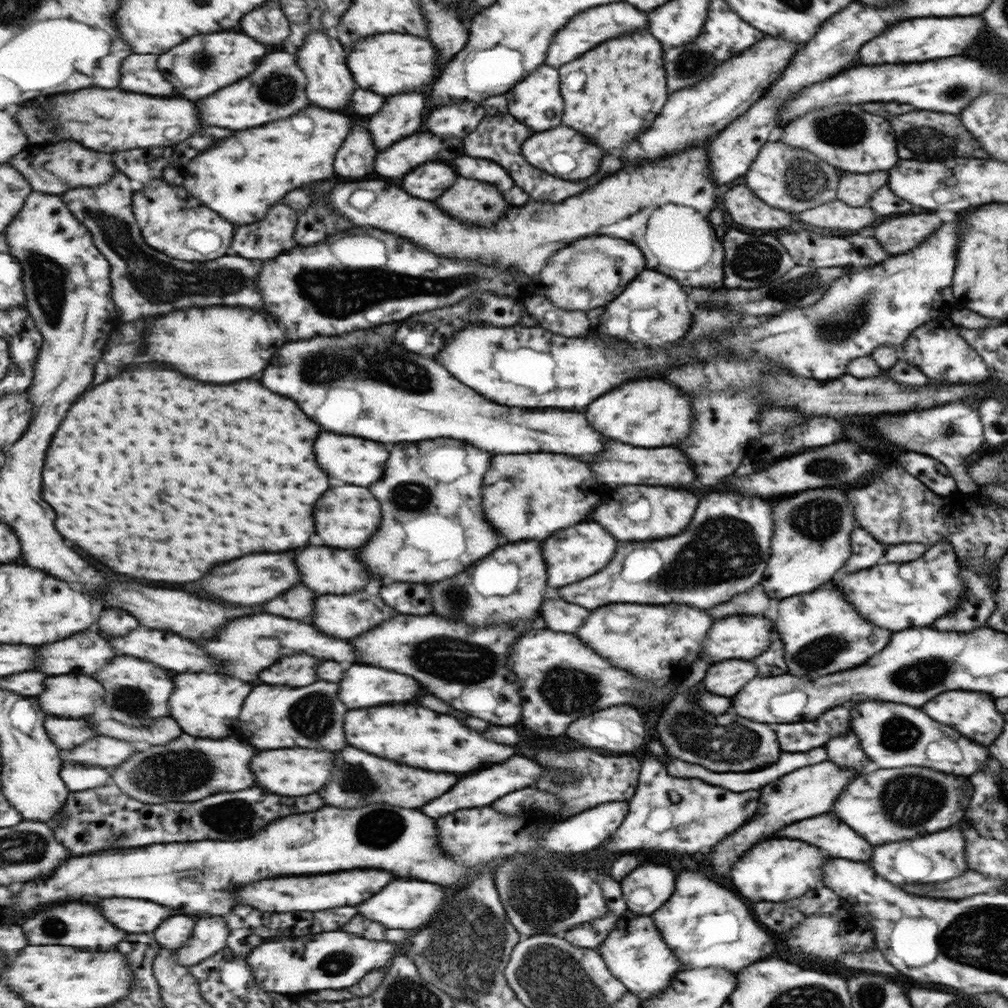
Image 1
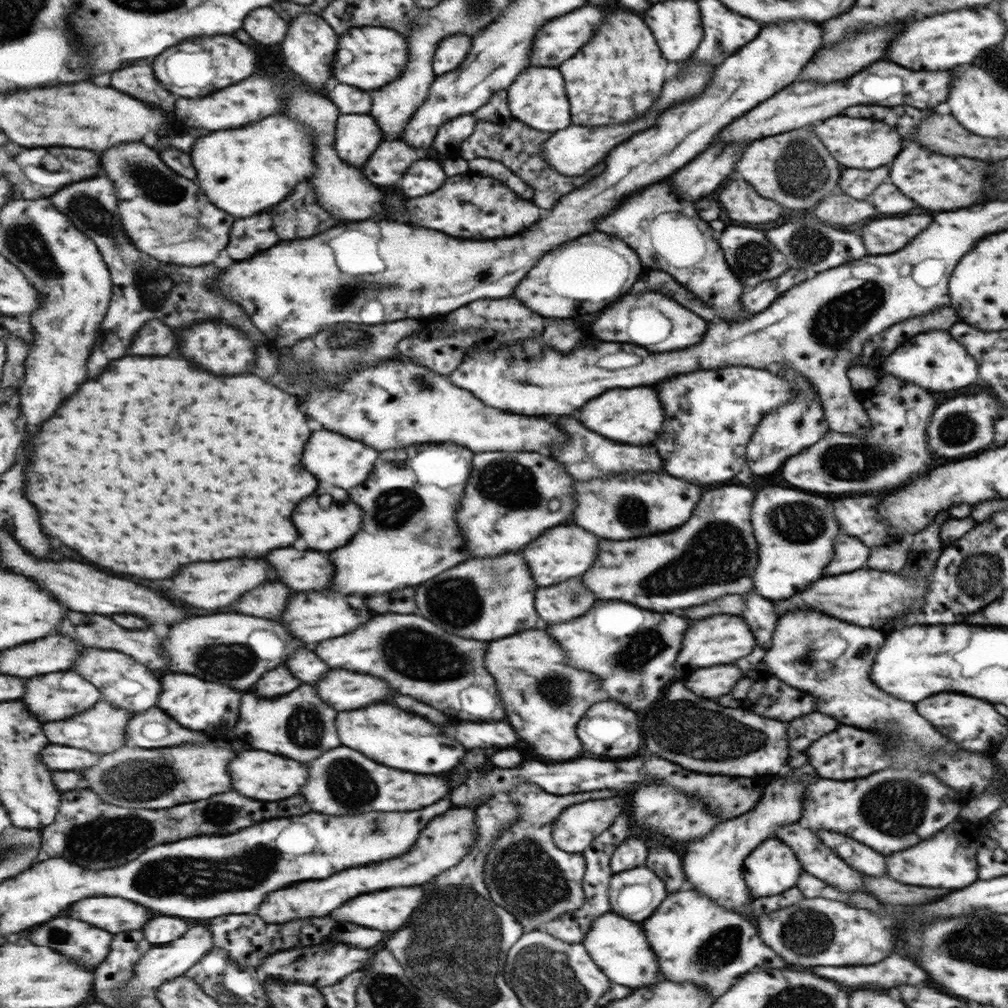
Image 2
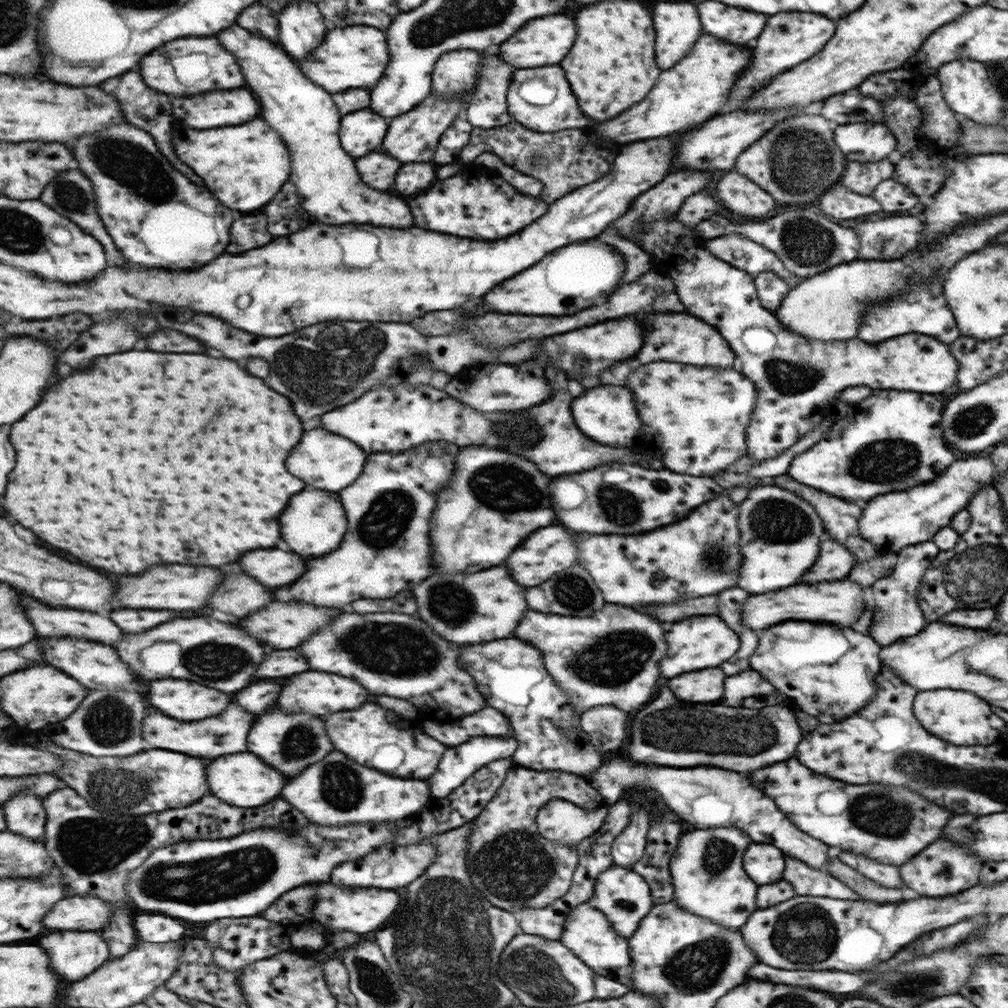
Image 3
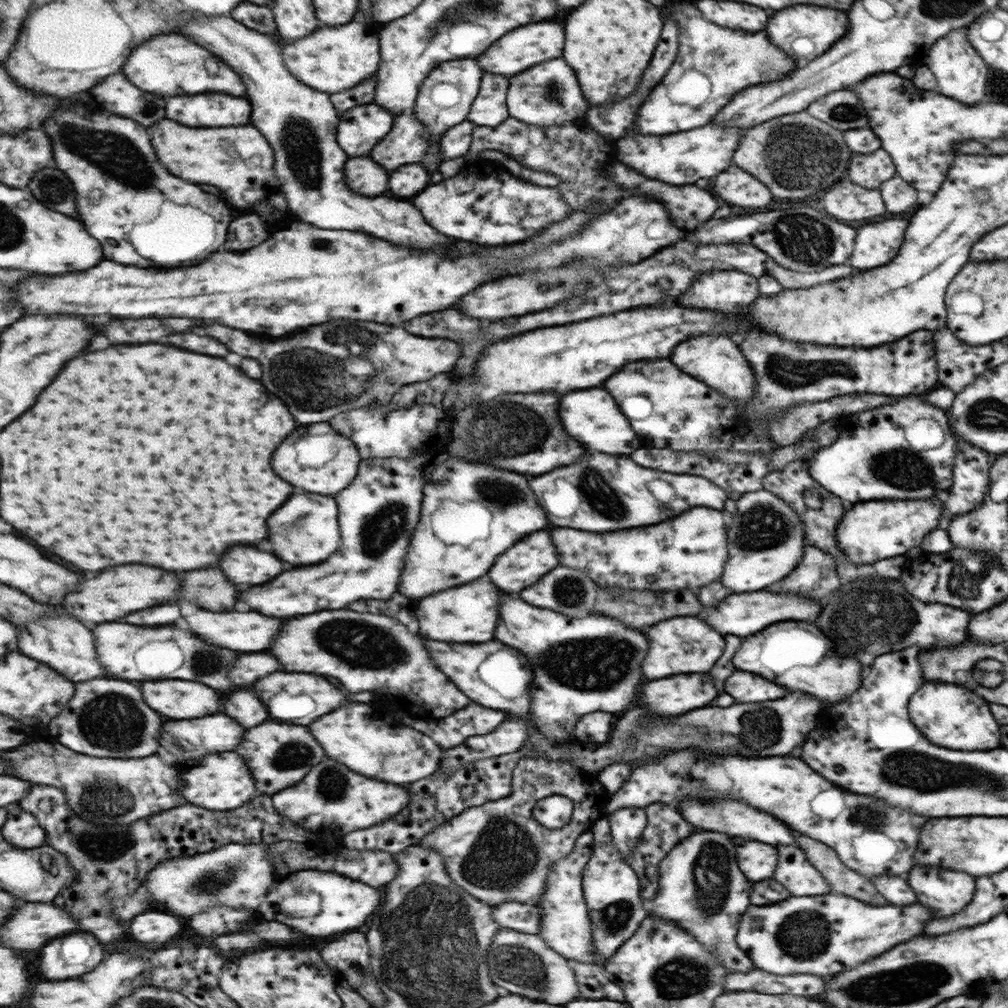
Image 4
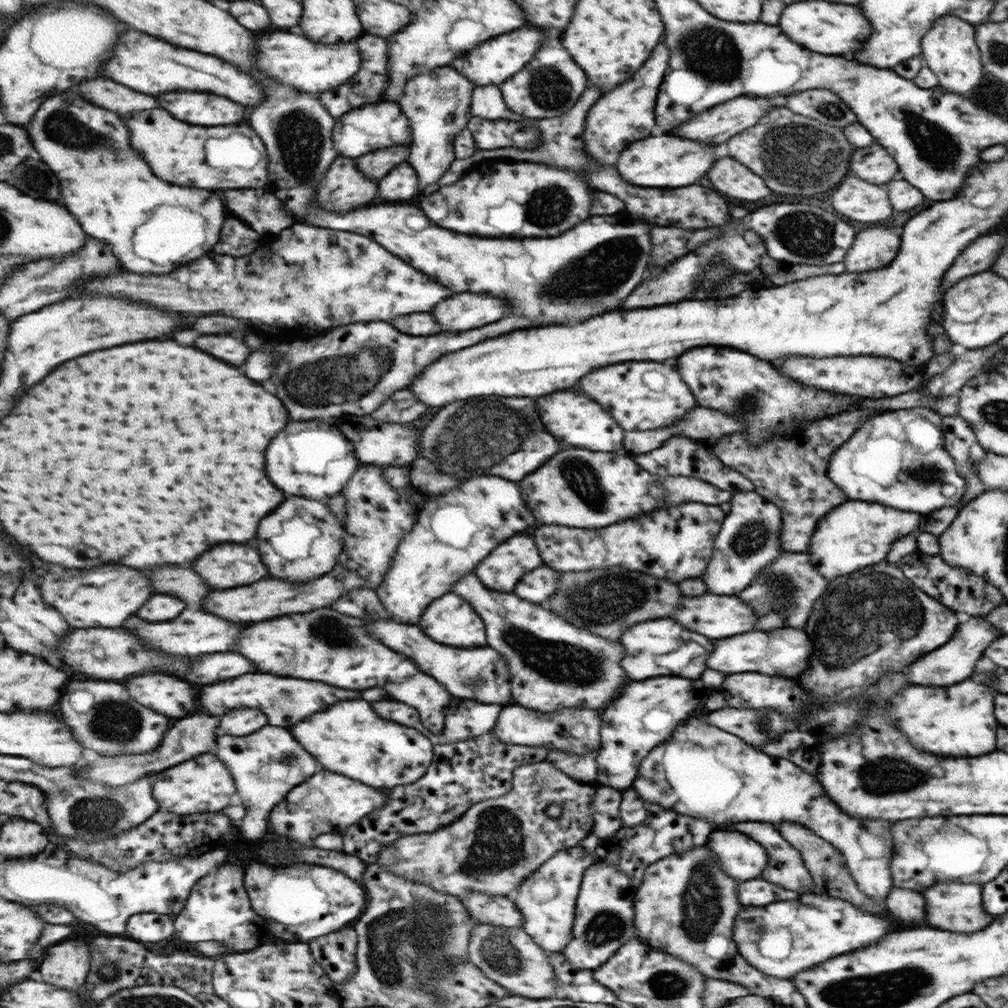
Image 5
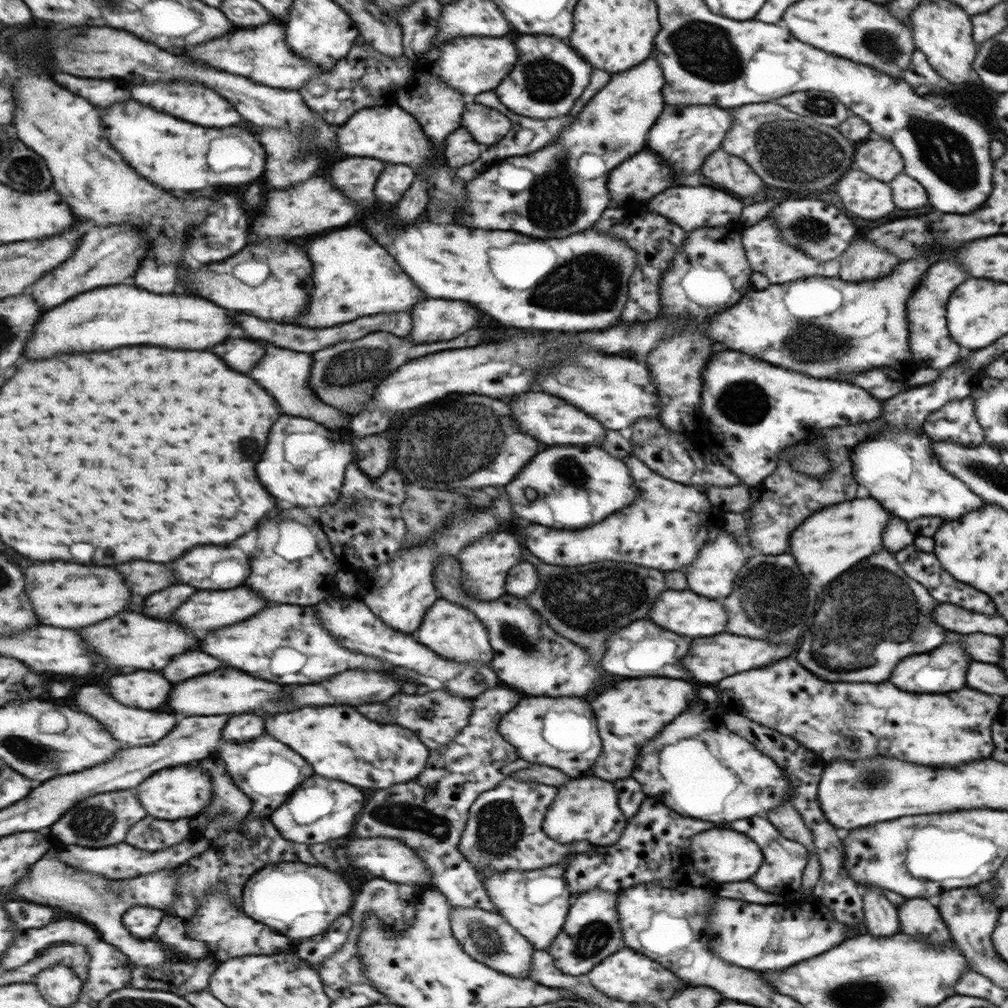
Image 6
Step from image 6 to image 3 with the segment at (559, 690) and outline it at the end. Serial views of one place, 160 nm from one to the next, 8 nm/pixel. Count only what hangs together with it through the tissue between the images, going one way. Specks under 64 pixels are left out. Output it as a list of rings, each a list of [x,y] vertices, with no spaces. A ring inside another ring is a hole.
[[[606,603],[585,618],[555,616],[527,610],[514,637],[542,652],[545,669],[562,689],[577,715],[595,706],[615,706],[623,712],[649,702],[659,678],[657,660],[665,654],[663,630],[653,616]]]

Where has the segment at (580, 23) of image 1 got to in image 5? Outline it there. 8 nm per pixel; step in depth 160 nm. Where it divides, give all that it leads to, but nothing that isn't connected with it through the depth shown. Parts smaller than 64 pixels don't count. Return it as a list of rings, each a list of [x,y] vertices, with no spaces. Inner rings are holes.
[[[532,25],[531,28],[521,27],[519,30],[509,32],[505,36],[494,37],[477,48],[460,54],[451,61],[450,66],[457,72],[462,72],[477,87],[501,85],[521,71],[521,68],[527,64],[527,60],[533,56],[533,52],[539,48],[543,38],[545,38],[543,30],[537,30]]]

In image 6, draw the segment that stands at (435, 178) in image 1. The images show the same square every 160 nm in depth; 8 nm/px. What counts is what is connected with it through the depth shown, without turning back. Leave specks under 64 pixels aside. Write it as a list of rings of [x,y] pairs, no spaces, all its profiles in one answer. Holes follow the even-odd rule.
[[[387,163],[383,174],[379,175],[375,192],[381,202],[399,202],[410,190],[418,176],[407,165]]]

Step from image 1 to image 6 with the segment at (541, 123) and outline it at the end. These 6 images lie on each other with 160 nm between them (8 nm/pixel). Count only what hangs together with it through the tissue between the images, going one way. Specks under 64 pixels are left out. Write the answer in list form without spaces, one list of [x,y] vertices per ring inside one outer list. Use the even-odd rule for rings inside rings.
[[[521,34],[517,36],[516,44],[519,46],[518,63],[495,90],[501,103],[519,116],[537,120],[567,115],[571,104],[581,96],[589,82],[591,66],[583,62],[569,46],[551,36]]]

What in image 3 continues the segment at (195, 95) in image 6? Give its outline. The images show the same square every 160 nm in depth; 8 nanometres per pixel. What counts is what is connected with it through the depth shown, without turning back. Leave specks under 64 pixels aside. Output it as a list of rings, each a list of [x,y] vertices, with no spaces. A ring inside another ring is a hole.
[[[237,88],[231,92],[211,92],[203,96],[193,96],[193,98],[177,98],[175,104],[175,116],[185,120],[187,126],[199,128],[199,130],[209,130],[209,128],[223,128],[223,126],[239,126],[249,120],[255,120],[261,112],[259,100],[253,96],[251,90]]]

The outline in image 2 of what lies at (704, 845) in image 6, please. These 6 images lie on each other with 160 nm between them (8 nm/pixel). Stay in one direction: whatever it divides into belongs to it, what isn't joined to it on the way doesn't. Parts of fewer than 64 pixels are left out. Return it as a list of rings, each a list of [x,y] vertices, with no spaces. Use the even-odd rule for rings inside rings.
[[[771,836],[749,852],[741,874],[746,886],[751,886],[751,892],[755,892],[755,900],[791,888],[801,874],[801,864],[787,844]]]

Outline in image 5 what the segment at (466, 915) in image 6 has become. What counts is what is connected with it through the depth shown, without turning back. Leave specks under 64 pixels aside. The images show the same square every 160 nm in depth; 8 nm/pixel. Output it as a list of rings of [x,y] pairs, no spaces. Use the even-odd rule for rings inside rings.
[[[479,922],[472,930],[468,960],[479,965],[488,977],[517,996],[545,998],[556,993],[554,971],[546,949],[539,948],[522,927],[502,927]]]

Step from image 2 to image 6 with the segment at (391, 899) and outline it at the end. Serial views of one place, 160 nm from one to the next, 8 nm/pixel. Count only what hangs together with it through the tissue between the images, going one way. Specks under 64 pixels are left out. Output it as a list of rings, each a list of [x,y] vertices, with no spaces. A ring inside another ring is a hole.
[[[283,862],[279,866],[269,864],[261,872],[256,872],[246,882],[240,902],[251,918],[269,924],[299,944],[311,936],[323,934],[337,918],[349,914],[353,900],[353,888],[343,876],[323,866]]]

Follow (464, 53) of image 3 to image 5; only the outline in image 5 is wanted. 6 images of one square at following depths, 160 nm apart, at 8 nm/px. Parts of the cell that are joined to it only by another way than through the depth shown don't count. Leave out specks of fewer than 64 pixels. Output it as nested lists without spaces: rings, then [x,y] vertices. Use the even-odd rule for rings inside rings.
[[[447,65],[433,70],[428,70],[414,76],[407,81],[404,88],[403,99],[397,102],[406,115],[410,117],[410,124],[413,131],[413,143],[411,144],[411,154],[409,163],[415,168],[419,175],[419,195],[425,192],[427,186],[435,184],[455,163],[456,152],[454,142],[458,134],[468,128],[470,118],[473,116],[472,102],[474,100],[474,90],[477,88],[462,72],[457,72],[452,66]]]

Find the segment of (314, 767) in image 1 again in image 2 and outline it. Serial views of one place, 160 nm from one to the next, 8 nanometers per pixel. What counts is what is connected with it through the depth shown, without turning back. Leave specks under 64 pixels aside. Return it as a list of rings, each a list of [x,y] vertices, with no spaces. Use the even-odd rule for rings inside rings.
[[[247,750],[241,752],[233,762],[231,762],[231,780],[233,780],[233,790],[237,790],[243,796],[255,798],[255,800],[267,800],[267,802],[275,802],[275,800],[283,800],[283,798],[291,798],[295,794],[301,792],[303,784],[309,778],[309,770],[305,764],[283,758],[283,756],[275,756],[271,752],[259,752],[259,750]]]

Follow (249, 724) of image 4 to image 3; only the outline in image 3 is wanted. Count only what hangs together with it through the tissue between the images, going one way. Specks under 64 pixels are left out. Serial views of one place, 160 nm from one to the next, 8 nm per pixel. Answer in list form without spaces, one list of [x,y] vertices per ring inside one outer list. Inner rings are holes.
[[[259,682],[259,684],[253,684],[251,688],[245,688],[243,692],[235,694],[233,702],[241,704],[247,712],[261,714],[277,702],[279,694],[281,694],[281,684],[277,684],[277,682]]]

